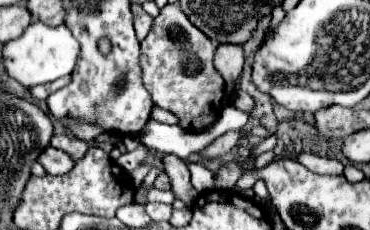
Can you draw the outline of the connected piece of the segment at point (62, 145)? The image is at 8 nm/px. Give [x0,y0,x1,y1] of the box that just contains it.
[50,136,88,162]

